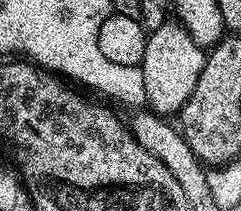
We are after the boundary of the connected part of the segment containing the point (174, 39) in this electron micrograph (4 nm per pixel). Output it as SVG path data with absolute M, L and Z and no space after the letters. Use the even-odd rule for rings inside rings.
M166 23L147 34L148 42L139 67L145 80L145 99L147 108L157 115L179 114L180 108L190 99L190 91L202 75L205 50L184 30L179 23Z

